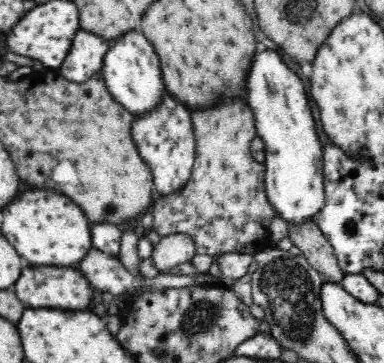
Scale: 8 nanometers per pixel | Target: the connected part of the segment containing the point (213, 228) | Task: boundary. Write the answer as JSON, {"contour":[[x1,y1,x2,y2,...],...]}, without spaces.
{"contour":[[217,103,209,111,191,112,194,129,194,166,191,179,179,193,155,198,150,211,153,215,152,231,161,238,170,234,187,233,193,238,196,254,211,258,227,253,254,256,272,247,270,228,276,217,264,190,263,163,255,161,250,150,252,139,258,135,253,110,243,103]]}

